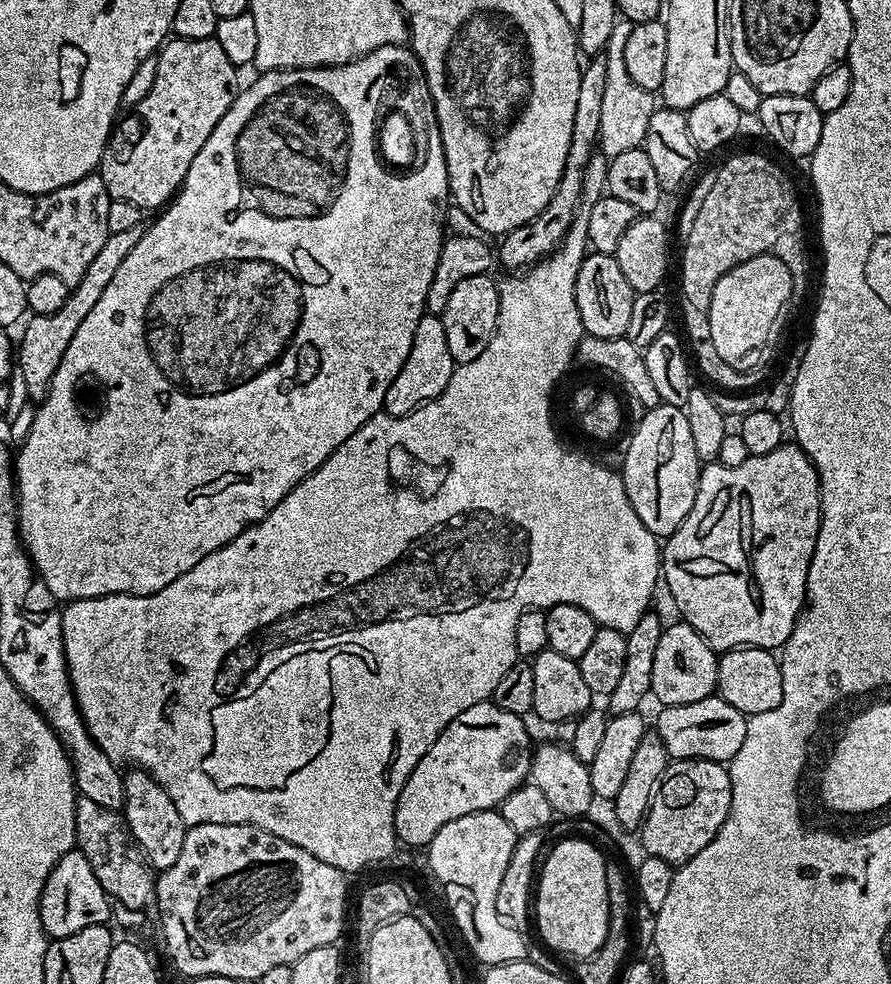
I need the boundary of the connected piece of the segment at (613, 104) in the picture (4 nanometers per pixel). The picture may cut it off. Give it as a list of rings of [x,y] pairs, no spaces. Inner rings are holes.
[[[623,18],[617,19],[614,30],[610,34],[610,42],[606,49],[606,74],[604,75],[604,87],[602,88],[602,130],[600,131],[599,151],[605,152],[605,157],[611,158],[618,154],[626,154],[626,150],[634,150],[641,147],[646,138],[646,126],[650,126],[650,114],[656,111],[658,100],[655,95],[646,90],[642,90],[642,86],[638,86],[638,82],[634,82],[634,78],[630,78],[630,74],[626,72],[626,62],[624,61],[624,47],[626,41],[630,38],[630,30],[633,23],[631,20]]]

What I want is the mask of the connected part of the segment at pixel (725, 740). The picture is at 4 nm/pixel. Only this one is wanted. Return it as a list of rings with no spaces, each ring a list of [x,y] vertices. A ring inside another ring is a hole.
[[[718,694],[707,696],[698,702],[669,704],[659,710],[661,712],[656,716],[654,731],[662,738],[662,746],[666,746],[672,760],[731,762],[746,738],[748,717],[734,710],[734,706],[730,706],[730,702],[726,702]]]

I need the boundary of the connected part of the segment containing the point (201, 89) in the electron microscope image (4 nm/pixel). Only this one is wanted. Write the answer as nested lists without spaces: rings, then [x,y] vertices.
[[[172,38],[159,49],[157,55],[157,76],[149,92],[135,107],[115,121],[108,144],[100,156],[98,174],[106,182],[106,190],[113,200],[134,202],[134,206],[145,210],[160,210],[175,197],[190,170],[190,162],[202,150],[206,138],[218,126],[222,114],[230,110],[241,90],[242,81],[237,65],[226,58],[222,46],[213,38],[210,40],[181,40]]]

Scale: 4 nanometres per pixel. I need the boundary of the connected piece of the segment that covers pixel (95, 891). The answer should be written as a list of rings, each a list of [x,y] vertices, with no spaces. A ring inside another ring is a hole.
[[[78,850],[67,852],[50,870],[40,895],[40,917],[44,932],[52,940],[61,940],[70,934],[78,934],[78,930],[86,930],[86,926],[108,924],[113,905],[104,893],[102,882],[94,878],[94,870],[90,870],[90,862]]]

